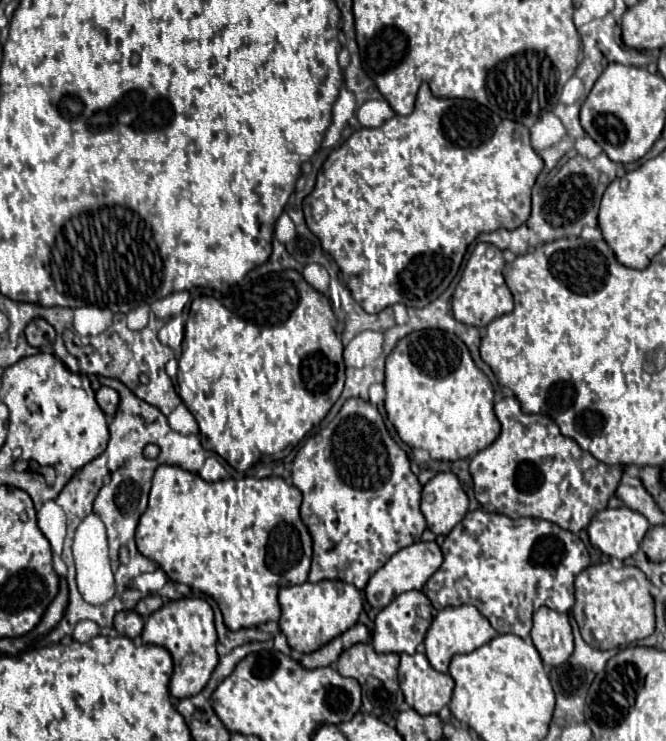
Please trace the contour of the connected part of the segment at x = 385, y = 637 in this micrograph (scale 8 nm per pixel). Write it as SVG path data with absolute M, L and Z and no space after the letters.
M407 591L399 597L395 597L385 609L379 611L379 615L373 621L371 629L371 643L377 653L409 653L413 655L417 647L423 643L425 633L435 619L437 611L431 605L431 601L421 591Z

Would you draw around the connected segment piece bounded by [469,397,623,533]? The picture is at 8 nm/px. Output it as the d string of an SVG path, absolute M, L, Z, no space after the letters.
M515 397L495 403L495 415L501 423L499 439L479 451L469 463L475 497L481 507L507 517L547 519L571 533L585 529L591 517L607 507L609 497L619 485L623 467L597 461L577 441L563 437L551 417L523 413Z

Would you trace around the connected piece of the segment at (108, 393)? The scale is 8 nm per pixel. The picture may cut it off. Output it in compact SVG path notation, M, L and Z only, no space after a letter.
M99 387L95 391L95 397L97 397L97 403L99 407L107 413L107 415L113 415L117 411L117 403L119 403L119 395L115 389L111 387Z

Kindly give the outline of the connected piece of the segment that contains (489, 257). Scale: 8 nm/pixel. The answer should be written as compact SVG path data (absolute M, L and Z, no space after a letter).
M491 243L475 245L475 249L463 269L461 281L451 297L453 317L457 321L461 321L465 325L473 325L473 327L485 327L495 317L513 311L513 297L503 279L503 265L505 265L505 259L503 259L503 253L499 247L495 247Z

